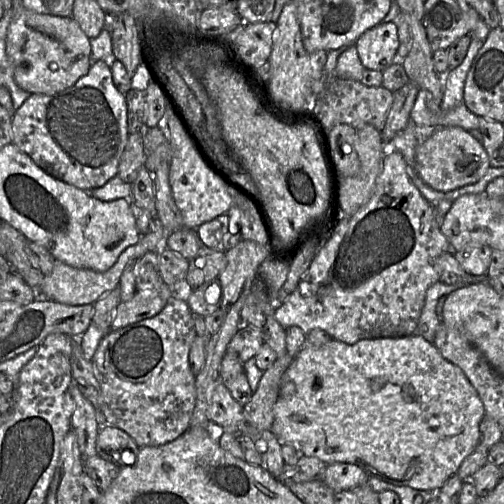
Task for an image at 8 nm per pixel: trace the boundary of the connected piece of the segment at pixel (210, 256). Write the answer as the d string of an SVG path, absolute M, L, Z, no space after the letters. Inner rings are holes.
M202 244L197 254L189 260L186 281L191 289L217 279L227 264L226 253Z

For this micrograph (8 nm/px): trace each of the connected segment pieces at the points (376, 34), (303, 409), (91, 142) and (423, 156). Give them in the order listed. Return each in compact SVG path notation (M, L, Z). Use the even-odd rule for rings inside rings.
M381 22L369 28L354 43L359 59L366 69L383 71L397 61L399 40L394 22Z
M422 336L382 337L363 339L354 344L346 344L331 339L320 347L304 346L293 358L282 377L282 383L293 382L296 390L291 397L279 396L274 405L274 421L270 431L283 443L293 446L300 454L316 457L330 465L345 462L358 465L368 475L377 477L396 486L408 486L416 490L439 491L446 481L457 473L464 459L480 443L480 423L486 415L484 405L464 372L446 360L433 343Z
M95 61L72 87L53 95L31 94L13 114L11 134L12 143L48 175L91 193L118 173L129 137L125 94L116 89L109 64Z
M460 126L437 128L420 141L415 151L415 170L431 188L449 192L479 181L490 167L484 146Z

